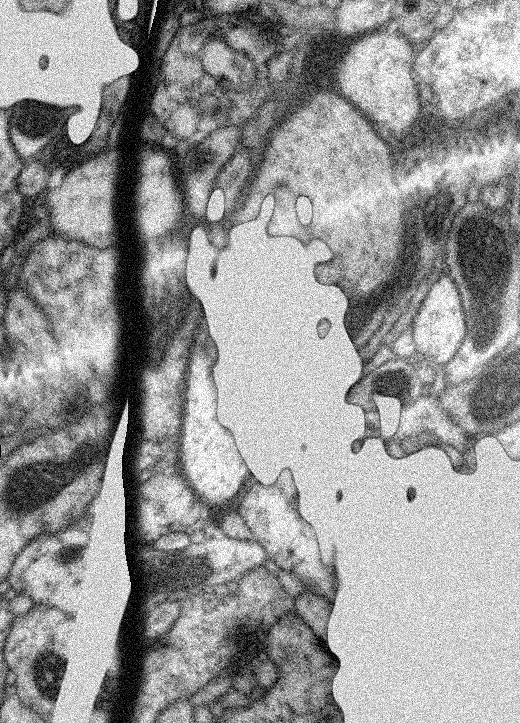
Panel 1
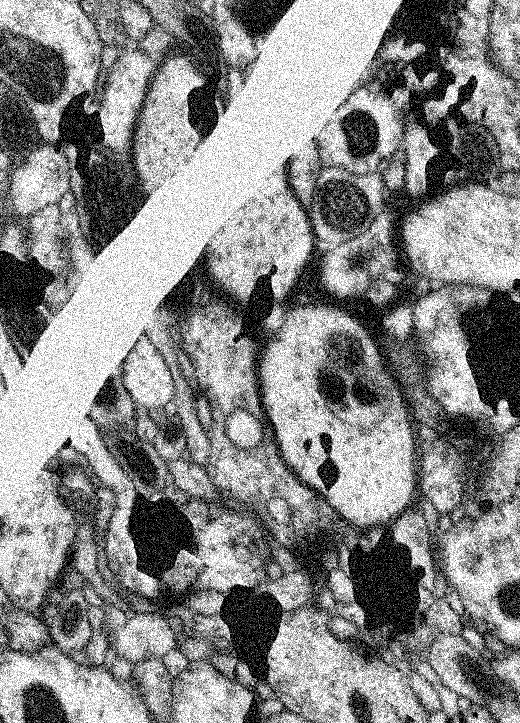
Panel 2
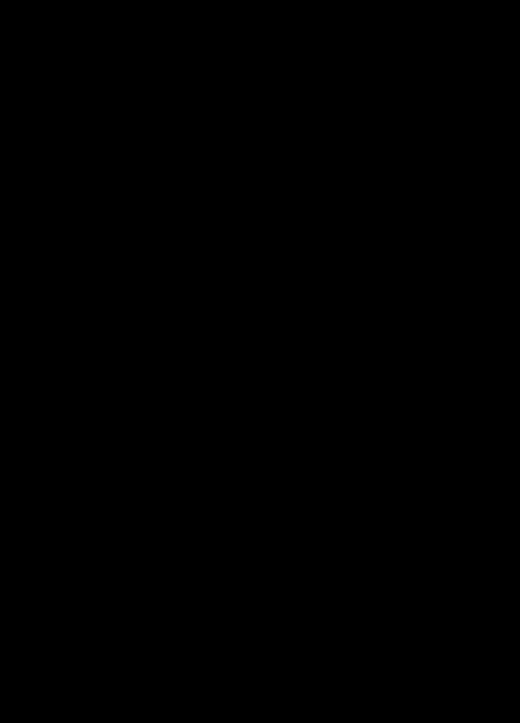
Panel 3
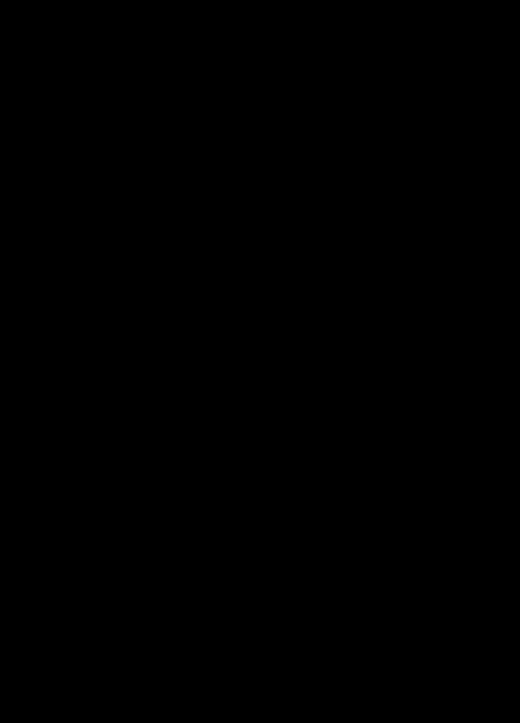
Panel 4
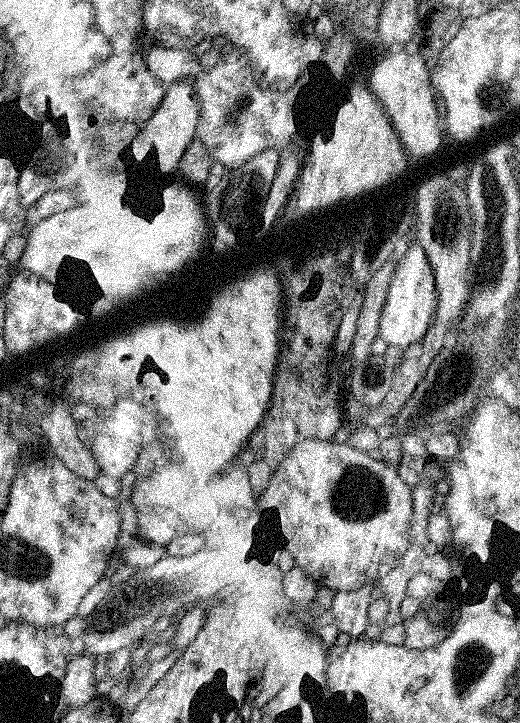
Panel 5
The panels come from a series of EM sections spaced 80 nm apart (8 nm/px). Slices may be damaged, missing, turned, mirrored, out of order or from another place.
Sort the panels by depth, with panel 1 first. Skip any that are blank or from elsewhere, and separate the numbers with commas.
1, 5, 2

